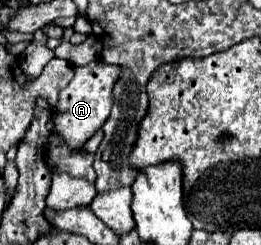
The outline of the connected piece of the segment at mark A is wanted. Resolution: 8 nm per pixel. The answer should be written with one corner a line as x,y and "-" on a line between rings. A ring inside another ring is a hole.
96,60
88,66
74,68
72,82
64,90
60,90
56,114
50,118
50,124
52,124
50,132
60,134
60,138
64,138
68,146
72,146
72,150
82,148
94,136
94,132
98,132
108,120
108,114
112,108
112,86
118,74
120,74
118,66
104,64
102,60

